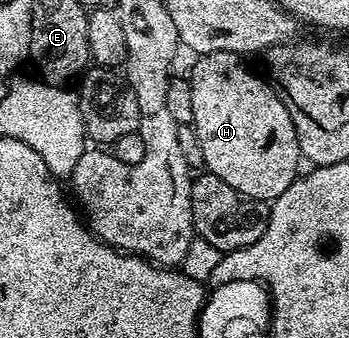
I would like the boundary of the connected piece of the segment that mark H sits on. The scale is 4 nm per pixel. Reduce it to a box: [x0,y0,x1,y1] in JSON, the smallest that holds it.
[189,51,301,201]

